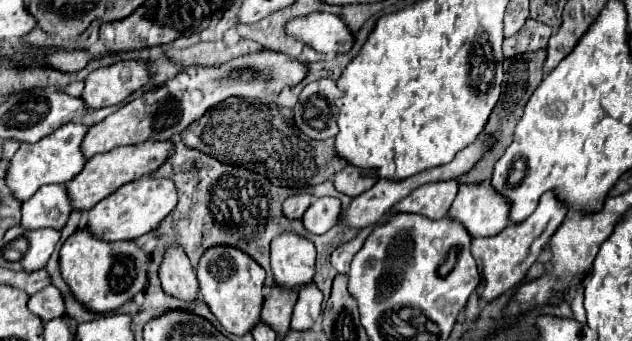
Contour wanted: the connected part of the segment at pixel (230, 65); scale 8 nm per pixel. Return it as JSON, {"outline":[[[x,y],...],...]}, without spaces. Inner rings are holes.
{"outline":[[[260,51],[232,59],[220,67],[188,67],[174,79],[160,87],[146,91],[142,97],[126,103],[116,113],[108,115],[102,123],[92,125],[82,139],[80,151],[86,159],[108,153],[114,147],[138,145],[146,141],[176,141],[180,133],[196,119],[200,119],[210,107],[230,95],[248,99],[272,99],[284,87],[292,87],[306,75],[304,63],[278,51]]]}

